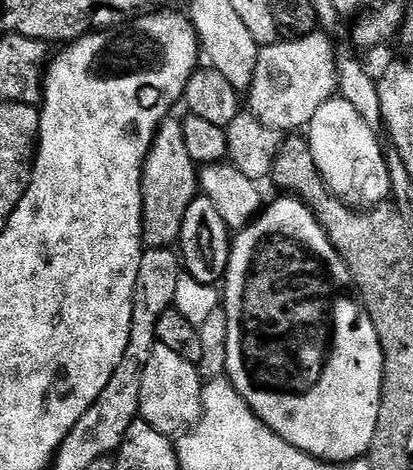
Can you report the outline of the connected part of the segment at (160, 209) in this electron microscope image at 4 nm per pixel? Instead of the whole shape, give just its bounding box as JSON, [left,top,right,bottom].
[141,117,199,248]

